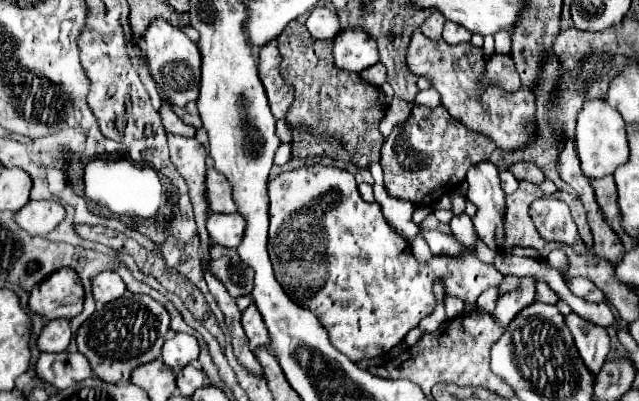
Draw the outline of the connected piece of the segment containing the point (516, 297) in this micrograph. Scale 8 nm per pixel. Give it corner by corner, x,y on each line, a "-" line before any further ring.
523,277
519,291
505,293
497,301
497,307
495,307
493,315
495,315
495,321
501,327
507,327
525,307
529,307
533,303
533,285
535,285
533,277

